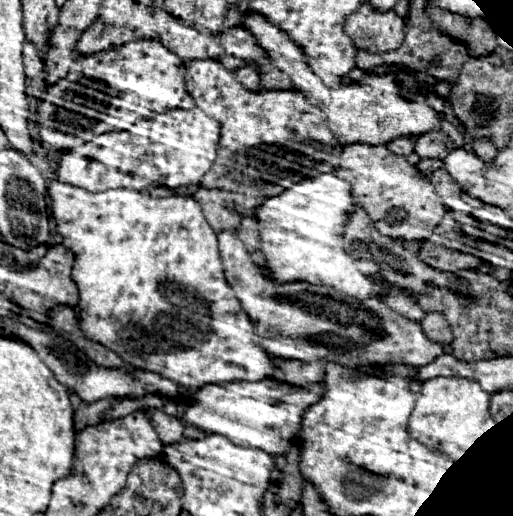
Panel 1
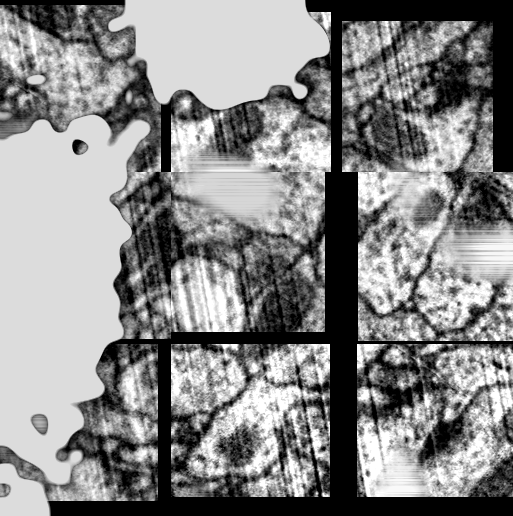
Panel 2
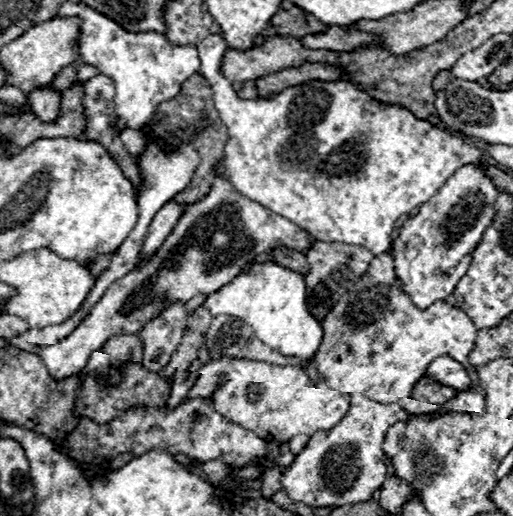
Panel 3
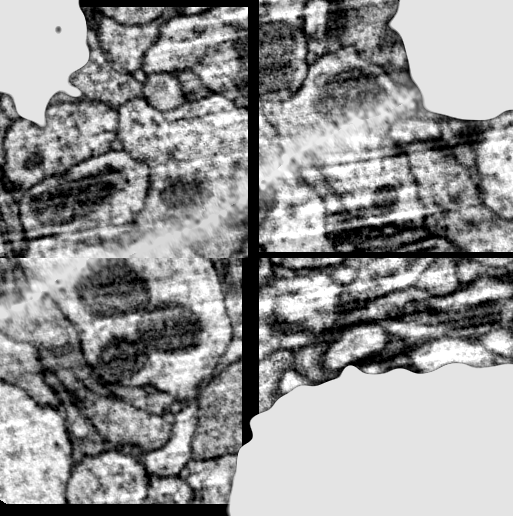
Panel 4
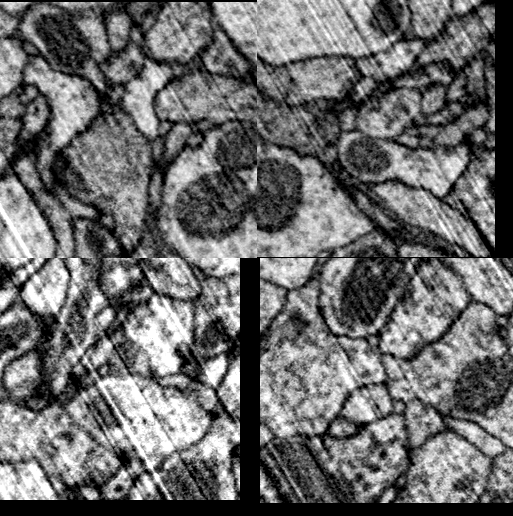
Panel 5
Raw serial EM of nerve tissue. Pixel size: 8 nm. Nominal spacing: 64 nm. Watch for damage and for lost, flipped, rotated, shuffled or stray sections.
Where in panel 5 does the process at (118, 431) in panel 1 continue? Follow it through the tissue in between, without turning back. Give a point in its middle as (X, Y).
(183, 30)

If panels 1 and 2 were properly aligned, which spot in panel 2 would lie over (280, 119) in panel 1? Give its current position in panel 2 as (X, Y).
(306, 351)

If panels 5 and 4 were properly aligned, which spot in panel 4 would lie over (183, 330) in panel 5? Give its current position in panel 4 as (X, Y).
(281, 222)

